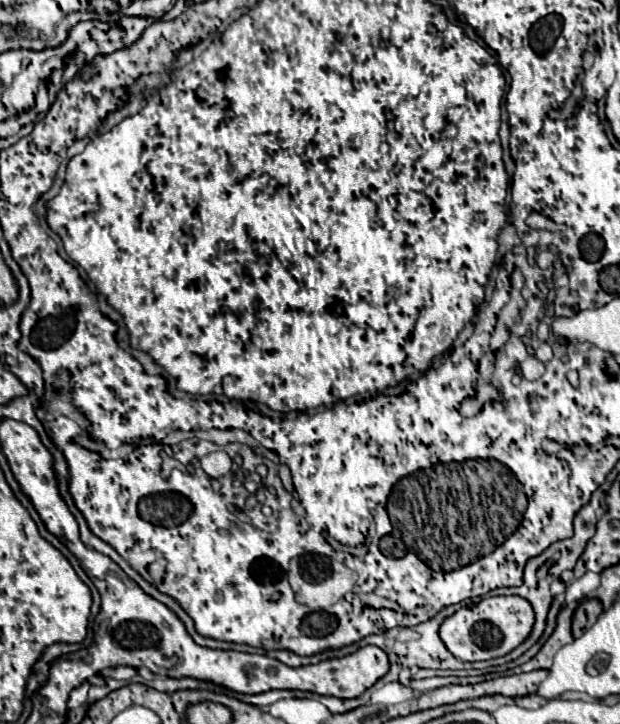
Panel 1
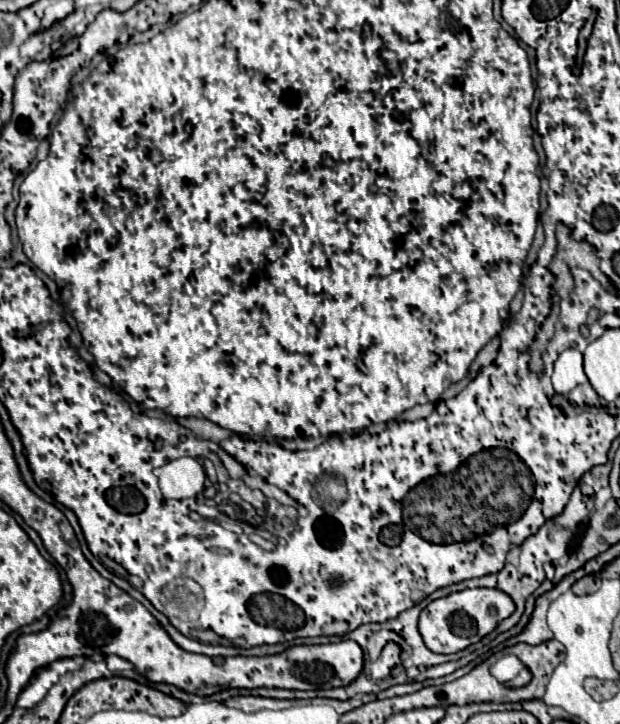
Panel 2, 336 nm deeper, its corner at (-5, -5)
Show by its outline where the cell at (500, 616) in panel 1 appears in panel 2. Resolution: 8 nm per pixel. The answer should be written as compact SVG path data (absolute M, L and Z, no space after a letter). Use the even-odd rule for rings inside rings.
M466 588L460 592L452 592L444 598L432 600L420 612L418 630L426 648L438 654L452 654L468 648L470 644L490 634L498 626L498 622L508 618L512 612L514 612L514 602L504 592L492 588Z

